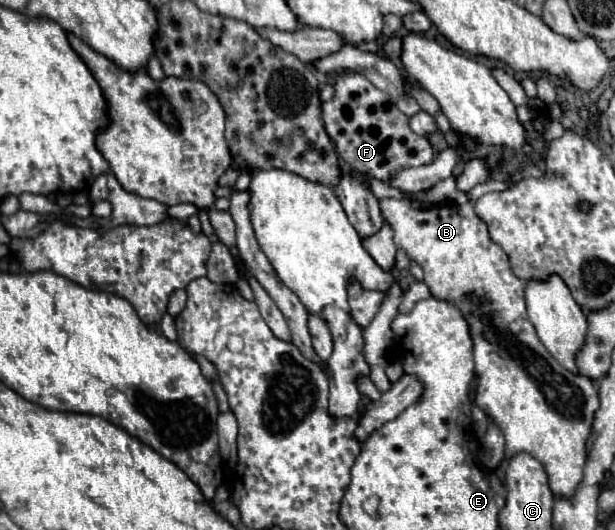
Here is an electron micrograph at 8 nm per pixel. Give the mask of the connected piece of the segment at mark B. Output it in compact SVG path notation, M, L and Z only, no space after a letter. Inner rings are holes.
M383 198L379 200L385 222L393 228L395 246L415 260L425 272L425 284L439 300L449 300L461 308L465 320L469 320L471 336L475 344L475 376L477 396L475 404L493 418L505 436L505 458L513 458L519 452L537 458L549 474L549 488L557 498L569 500L577 486L583 482L583 470L587 464L585 442L593 434L593 416L599 408L599 396L593 382L581 374L565 370L541 344L535 328L527 320L525 312L525 282L521 282L509 264L509 256L489 238L487 224L475 214L473 204L463 206L443 204L439 208L415 210L407 200Z

